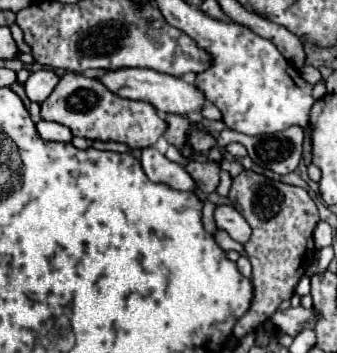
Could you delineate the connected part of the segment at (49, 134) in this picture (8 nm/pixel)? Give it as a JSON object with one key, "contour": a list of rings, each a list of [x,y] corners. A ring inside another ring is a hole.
{"contour":[[[40,120],[36,124],[36,130],[38,134],[44,138],[44,140],[52,140],[52,142],[72,142],[72,132],[62,126],[62,124],[54,124],[54,122],[46,122],[46,120]]]}

